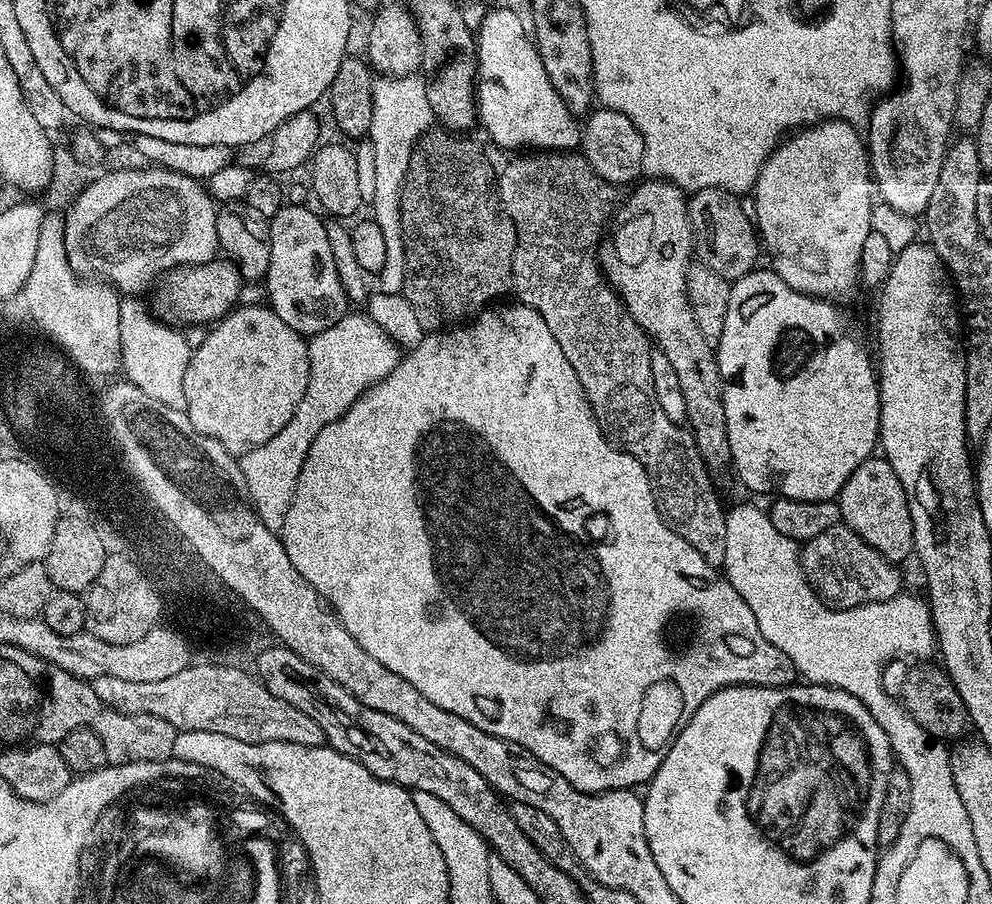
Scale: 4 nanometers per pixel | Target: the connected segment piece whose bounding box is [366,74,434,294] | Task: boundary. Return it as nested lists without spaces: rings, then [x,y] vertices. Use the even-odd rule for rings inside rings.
[[[420,74],[381,75],[374,84],[372,105],[374,114],[366,136],[374,150],[374,174],[378,178],[378,186],[374,186],[374,198],[370,201],[370,216],[378,222],[378,226],[382,226],[382,234],[386,238],[386,262],[378,274],[378,288],[386,294],[403,293],[404,242],[400,226],[400,191],[414,144],[434,124],[427,83]]]

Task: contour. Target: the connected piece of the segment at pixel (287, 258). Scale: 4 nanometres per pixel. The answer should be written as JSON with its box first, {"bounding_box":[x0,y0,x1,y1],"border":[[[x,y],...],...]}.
{"bounding_box":[266,203,350,338],"border":[[[285,203],[270,218],[266,231],[270,240],[267,303],[272,312],[305,338],[334,326],[349,311],[350,301],[338,276],[330,238],[326,238],[325,221],[320,221],[304,204]]]}

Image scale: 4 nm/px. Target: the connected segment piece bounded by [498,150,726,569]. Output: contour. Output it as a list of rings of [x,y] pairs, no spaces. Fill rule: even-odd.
[[[536,150],[531,154],[517,156],[520,157],[517,160],[510,161],[501,172],[500,169],[498,172],[498,199],[516,227],[516,245],[514,246],[514,262],[512,263],[512,283],[515,295],[520,295],[517,296],[519,303],[529,304],[531,308],[537,308],[542,314],[546,326],[550,326],[550,334],[554,334],[554,338],[558,341],[558,346],[562,346],[562,354],[566,354],[570,366],[574,366],[574,374],[578,374],[578,382],[582,382],[582,390],[590,402],[592,412],[596,415],[596,421],[604,435],[608,437],[615,447],[621,448],[623,452],[629,452],[631,456],[638,458],[638,462],[642,462],[642,470],[646,470],[646,474],[652,483],[652,493],[656,499],[657,506],[660,508],[660,515],[671,524],[679,536],[686,538],[686,542],[690,542],[690,546],[694,546],[694,550],[698,550],[698,554],[702,554],[702,558],[706,558],[709,566],[723,569],[724,559],[726,558],[726,508],[720,505],[720,496],[716,493],[715,486],[712,485],[713,475],[709,472],[708,467],[704,465],[704,459],[694,442],[691,431],[684,424],[675,424],[673,420],[666,418],[666,414],[662,411],[662,406],[658,406],[658,398],[654,398],[654,378],[650,374],[650,358],[654,351],[653,345],[650,343],[644,329],[639,328],[634,322],[634,318],[628,315],[616,289],[606,279],[605,273],[602,271],[602,264],[600,268],[599,262],[596,261],[596,247],[599,246],[600,235],[604,232],[603,224],[611,216],[613,219],[614,209],[617,207],[617,185],[602,179],[592,169],[588,159],[576,150]]]

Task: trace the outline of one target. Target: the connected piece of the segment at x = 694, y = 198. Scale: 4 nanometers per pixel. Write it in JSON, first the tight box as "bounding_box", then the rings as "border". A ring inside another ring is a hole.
{"bounding_box":[687,188,762,282],"border":[[[703,188],[687,197],[688,217],[692,227],[694,252],[699,263],[705,264],[714,274],[722,274],[730,282],[741,280],[757,267],[756,255],[762,245],[753,217],[740,205],[741,197],[721,188]]]}

